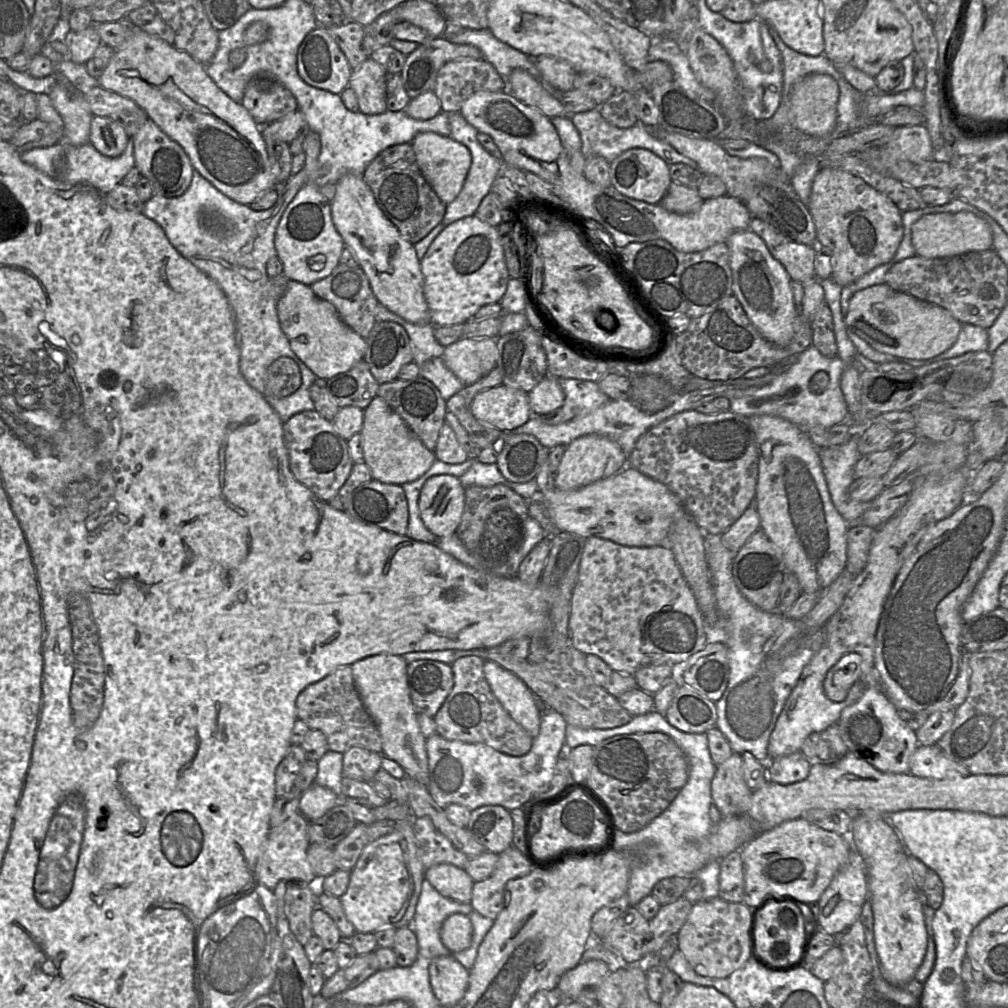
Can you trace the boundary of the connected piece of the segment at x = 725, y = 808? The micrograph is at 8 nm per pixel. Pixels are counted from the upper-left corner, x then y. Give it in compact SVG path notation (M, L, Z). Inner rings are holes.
M740 754L732 755L716 767L711 782L713 803L722 817L747 815L753 791L743 777L743 762Z

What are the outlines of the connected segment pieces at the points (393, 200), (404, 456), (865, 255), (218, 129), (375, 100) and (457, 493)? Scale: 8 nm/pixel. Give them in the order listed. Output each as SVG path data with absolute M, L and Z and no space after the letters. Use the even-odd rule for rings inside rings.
M411 143L398 144L385 149L368 165L362 177L386 218L397 228L402 238L412 245L426 237L442 222L447 205L439 199L421 174Z
M379 395L375 396L364 409L363 426L359 433L362 438L364 462L371 471L372 479L385 484L402 485L415 481L426 473L436 460L434 451L429 450L408 424Z
M822 167L816 174L807 204L817 231L818 241L833 251L832 279L844 287L875 267L889 262L903 239L902 211L883 193L868 185L862 178L832 167Z
M138 27L132 30L126 42L123 43L121 47L114 48L114 55L102 75L98 78L99 86L133 100L146 112L148 118L150 118L170 139L177 142L183 148L194 170L233 201L243 205L250 205L266 191L276 188L275 166L268 156L266 144L262 136L262 128L255 123L249 112L240 103L236 103L228 97L207 74L205 65L195 60L187 52L177 49L165 40L151 35Z
M367 57L352 70L349 87L357 96L359 112L379 115L387 111L385 68L371 57Z
M436 475L425 482L419 495L419 511L431 533L438 537L456 533L464 510L464 491L460 479L453 475Z

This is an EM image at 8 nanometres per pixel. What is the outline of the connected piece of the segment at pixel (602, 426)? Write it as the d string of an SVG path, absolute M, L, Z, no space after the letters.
M609 400L585 416L575 416L573 419L558 425L548 425L542 421L540 416L533 415L526 423L508 433L532 435L548 450L557 445L569 445L573 440L584 435L603 435L621 447L627 456L628 463L628 456L642 434L675 414L690 410L690 407L687 407L687 409L680 408L680 404L676 400L665 409L650 414L637 409L629 400Z

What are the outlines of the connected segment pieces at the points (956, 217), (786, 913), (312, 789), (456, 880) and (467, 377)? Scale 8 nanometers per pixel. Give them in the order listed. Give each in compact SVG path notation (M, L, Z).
M967 211L923 215L912 225L911 230L911 241L915 253L925 258L952 257L993 248L992 229L988 222Z
M781 898L766 899L766 904L765 904L764 908L757 915L756 927L755 927L756 950L757 950L757 953L759 954L759 956L765 962L767 962L773 966L781 966L781 967L789 966L789 965L792 965L792 964L796 963L797 961L799 961L801 959L801 957L803 956L806 942L807 942L807 936L809 933L806 932L806 930L805 930L805 920L804 920L804 917L803 917L803 914L802 914L800 908L796 905L797 903L798 903L797 901L783 900Z
M313 783L302 793L298 811L307 820L315 820L337 805L338 796L332 790Z
M437 864L425 870L424 878L442 896L471 904L474 881L464 869L452 864Z
M461 338L445 347L442 359L465 385L471 385L496 367L497 338Z

